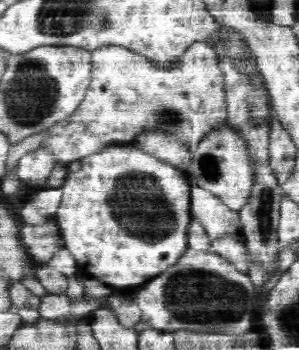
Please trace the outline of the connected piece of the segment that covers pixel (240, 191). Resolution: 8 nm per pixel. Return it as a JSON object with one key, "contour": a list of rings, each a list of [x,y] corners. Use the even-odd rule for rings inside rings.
{"contour":[[[226,121],[216,133],[210,133],[191,151],[191,161],[188,174],[193,185],[212,192],[234,211],[238,212],[246,205],[255,174],[252,173],[251,158],[247,155],[247,146],[244,145],[243,138],[234,130],[228,129]]]}

